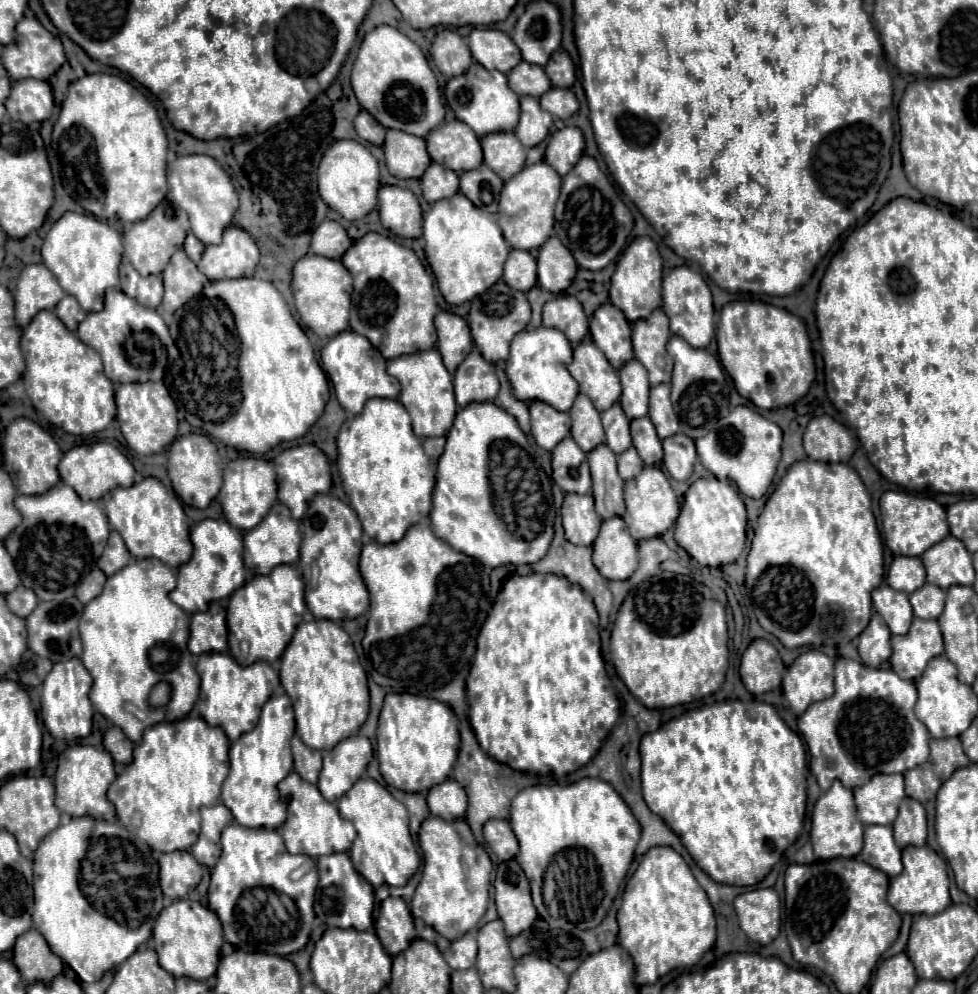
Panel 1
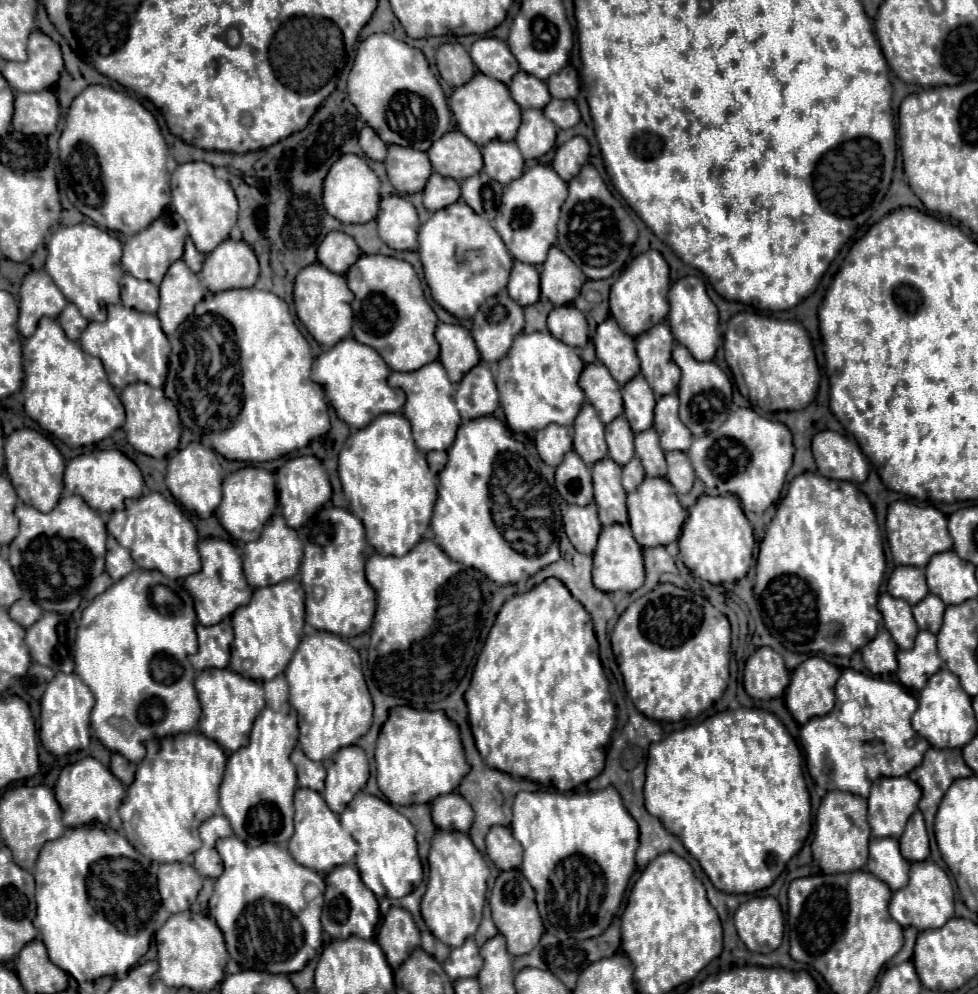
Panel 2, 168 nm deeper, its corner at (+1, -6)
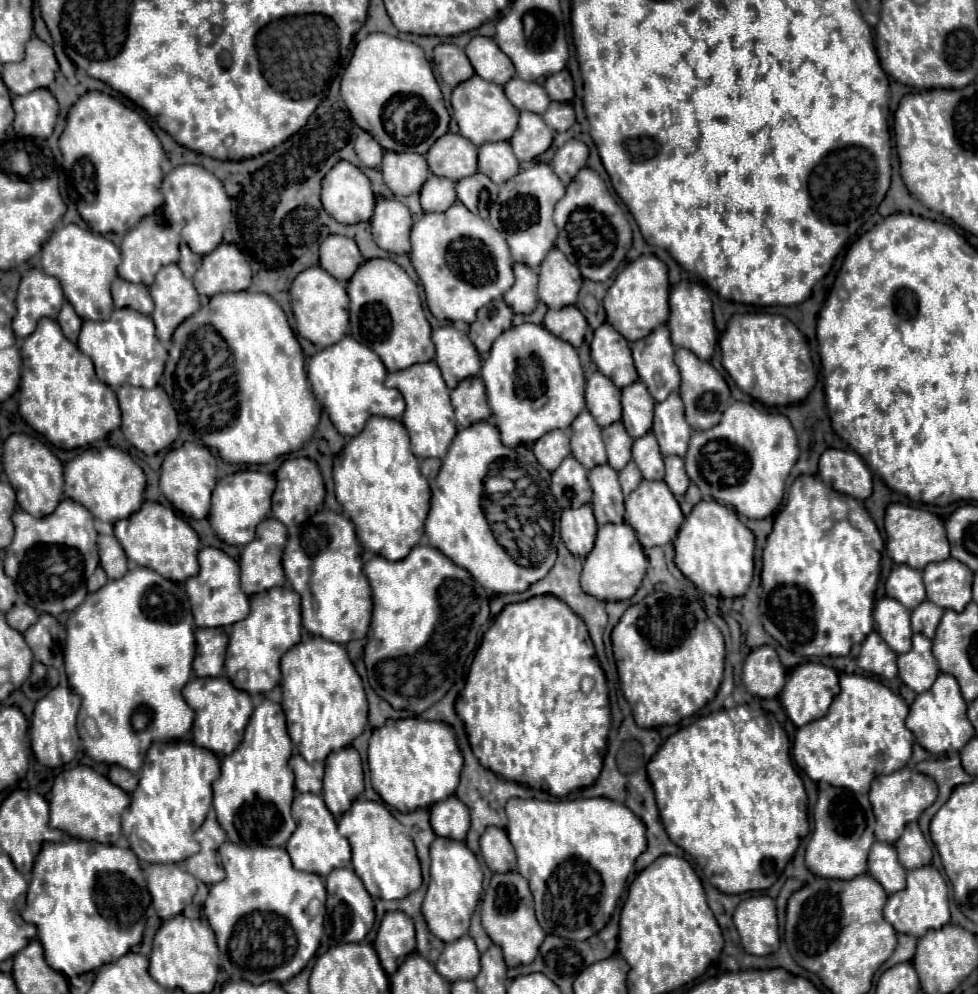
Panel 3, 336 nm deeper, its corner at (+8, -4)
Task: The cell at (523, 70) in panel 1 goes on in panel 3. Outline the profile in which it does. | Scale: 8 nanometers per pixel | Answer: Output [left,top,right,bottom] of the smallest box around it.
[505,78,551,114]

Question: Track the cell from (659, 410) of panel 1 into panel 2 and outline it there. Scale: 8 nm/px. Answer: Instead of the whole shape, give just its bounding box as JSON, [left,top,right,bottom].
[654,394,692,452]

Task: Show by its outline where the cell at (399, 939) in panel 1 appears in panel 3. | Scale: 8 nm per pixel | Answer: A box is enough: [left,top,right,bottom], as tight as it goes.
[373,912,415,976]

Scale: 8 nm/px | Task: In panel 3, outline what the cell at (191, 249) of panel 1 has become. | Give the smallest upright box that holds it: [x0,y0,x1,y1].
[179,242,201,278]

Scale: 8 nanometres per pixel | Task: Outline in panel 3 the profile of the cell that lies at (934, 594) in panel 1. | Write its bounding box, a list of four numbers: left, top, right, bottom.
[911,600,943,638]

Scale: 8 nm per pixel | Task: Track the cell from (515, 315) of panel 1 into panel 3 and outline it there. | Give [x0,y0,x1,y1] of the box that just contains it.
[469,300,513,354]

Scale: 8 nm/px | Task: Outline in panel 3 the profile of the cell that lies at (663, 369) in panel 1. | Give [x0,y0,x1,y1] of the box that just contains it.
[631,326,681,402]

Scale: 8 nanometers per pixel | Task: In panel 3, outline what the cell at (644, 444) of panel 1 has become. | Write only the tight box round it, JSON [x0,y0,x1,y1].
[633,432,665,480]

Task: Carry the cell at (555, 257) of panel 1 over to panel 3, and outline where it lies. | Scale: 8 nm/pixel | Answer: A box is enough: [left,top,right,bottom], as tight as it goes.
[539,248,583,310]

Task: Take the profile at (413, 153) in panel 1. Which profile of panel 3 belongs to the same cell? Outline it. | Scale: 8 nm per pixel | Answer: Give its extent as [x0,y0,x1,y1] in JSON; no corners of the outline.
[383,152,429,196]

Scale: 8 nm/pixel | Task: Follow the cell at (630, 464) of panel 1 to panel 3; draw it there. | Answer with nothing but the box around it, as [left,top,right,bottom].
[619,462,643,496]

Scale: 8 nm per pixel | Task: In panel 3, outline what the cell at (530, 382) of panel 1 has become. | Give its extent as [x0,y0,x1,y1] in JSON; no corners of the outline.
[481,322,585,448]

